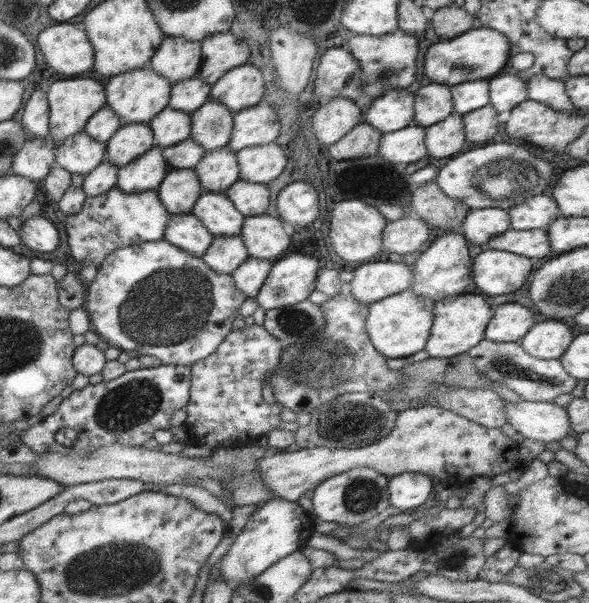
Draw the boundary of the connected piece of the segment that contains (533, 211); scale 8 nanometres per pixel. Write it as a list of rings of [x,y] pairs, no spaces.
[[[542,193],[529,197],[507,210],[511,216],[511,228],[514,230],[547,230],[549,224],[558,218],[560,209],[554,197]]]

